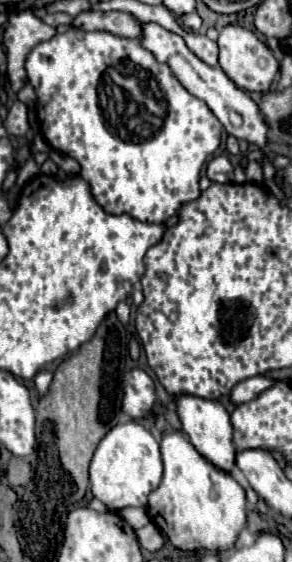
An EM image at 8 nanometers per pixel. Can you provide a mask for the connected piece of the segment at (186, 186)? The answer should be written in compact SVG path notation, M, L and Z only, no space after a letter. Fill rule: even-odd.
M69 28L65 34L55 34L51 40L41 42L39 46L35 46L27 58L27 78L29 84L35 88L37 94L37 102L41 106L41 130L45 140L49 142L49 146L53 150L59 150L71 158L75 158L81 164L81 178L89 182L91 192L95 202L111 214L129 214L141 222L151 222L151 224L163 224L167 218L175 216L179 212L179 208L191 200L197 200L201 196L201 188L199 188L199 178L201 178L201 168L207 162L207 158L219 148L221 144L221 132L223 126L219 124L219 120L215 118L215 114L207 108L207 104L195 96L191 96L183 84L179 84L179 80L175 80L175 74L171 72L171 68L167 68L167 64L159 64L155 60L155 56L151 56L151 52L147 48L143 48L137 40L129 40L129 38L119 38L111 32L85 32L79 28Z

